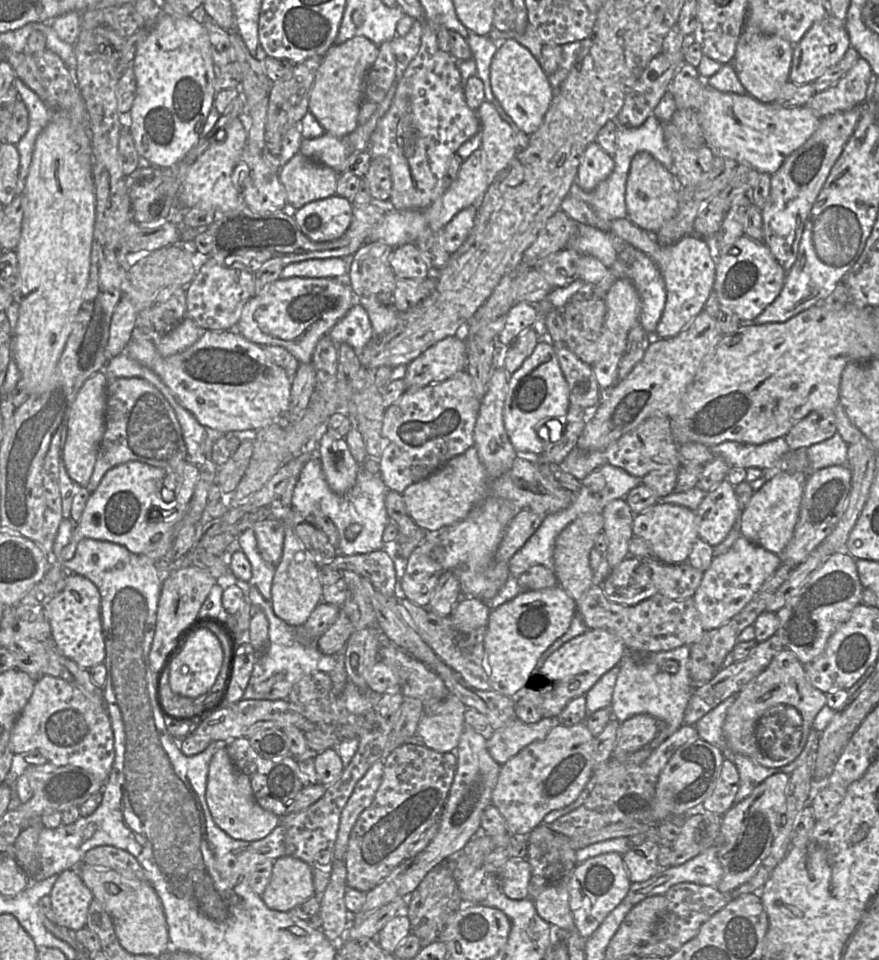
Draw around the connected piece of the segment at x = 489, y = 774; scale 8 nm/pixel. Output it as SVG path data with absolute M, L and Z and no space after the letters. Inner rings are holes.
M466 722L454 753L457 758L456 773L441 813L437 833L423 851L406 859L375 888L366 892L362 907L363 916L386 904L408 897L429 872L447 860L453 860L453 856L461 852L469 840L481 831L481 818L485 809L492 805L491 794L501 765L488 752L485 737L468 727Z

